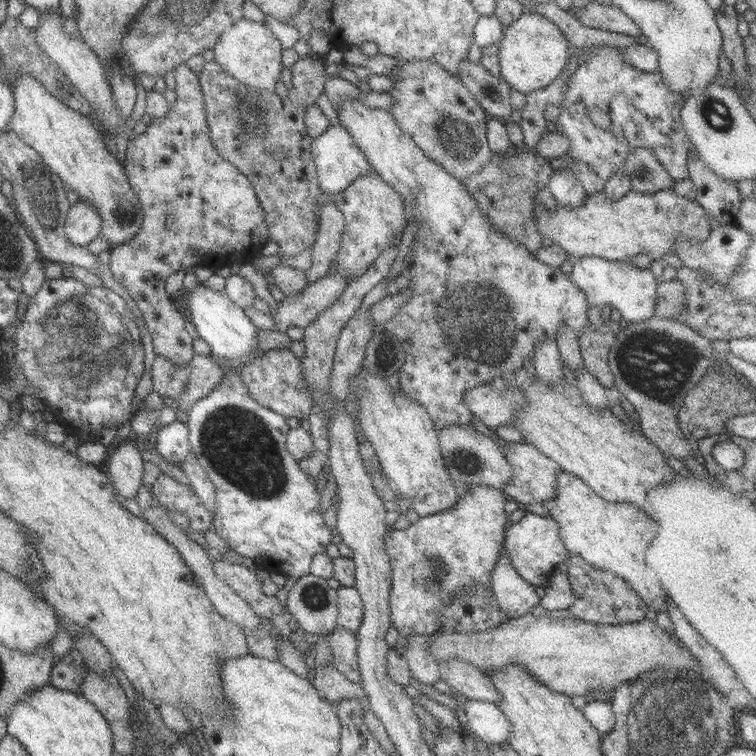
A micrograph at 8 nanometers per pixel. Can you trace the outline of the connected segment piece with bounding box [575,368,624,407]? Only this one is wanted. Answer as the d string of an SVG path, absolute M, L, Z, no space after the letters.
M582 368L576 375L575 386L580 390L580 396L586 404L594 407L608 407L610 404L619 404L624 397L620 391L613 388L604 388L588 370Z

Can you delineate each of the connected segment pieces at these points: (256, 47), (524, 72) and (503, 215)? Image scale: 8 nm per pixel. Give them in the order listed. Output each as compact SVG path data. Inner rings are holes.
M238 20L223 32L213 48L215 61L244 86L258 92L274 91L274 85L281 79L282 45L267 24Z
M525 12L503 30L503 37L499 41L501 76L512 89L525 95L546 88L568 66L570 45L569 40L554 22L542 14Z
M536 153L518 154L518 156L503 156L500 160L503 169L509 172L509 180L494 184L483 184L474 196L480 210L497 231L512 242L525 246L530 252L536 253L542 248L543 236L539 233L535 223L533 210L534 197L539 190L546 188L553 173L553 162L538 156Z

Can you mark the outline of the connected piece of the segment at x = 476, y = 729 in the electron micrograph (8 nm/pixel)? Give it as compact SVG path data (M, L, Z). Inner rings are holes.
M468 699L463 702L463 710L476 738L490 746L508 743L511 722L496 703Z

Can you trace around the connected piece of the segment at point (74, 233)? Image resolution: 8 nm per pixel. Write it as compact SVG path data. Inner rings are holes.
M80 198L67 212L65 220L67 239L74 244L87 247L101 234L102 225L102 217L94 204Z

